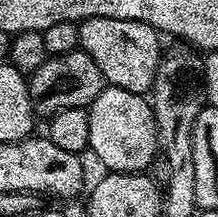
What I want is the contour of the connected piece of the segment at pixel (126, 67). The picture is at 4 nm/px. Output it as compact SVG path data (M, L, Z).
M107 16L86 18L77 27L80 49L95 60L99 72L103 72L106 83L127 92L148 95L153 89L155 72L161 63L162 39L158 31L147 22L139 20L115 20Z

